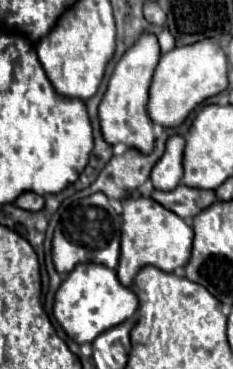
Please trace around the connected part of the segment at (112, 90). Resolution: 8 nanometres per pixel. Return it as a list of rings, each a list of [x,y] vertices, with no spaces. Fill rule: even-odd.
[[[141,34],[141,38],[135,42],[133,48],[129,48],[119,64],[115,66],[115,72],[109,80],[107,92],[99,104],[99,124],[103,140],[109,146],[125,144],[129,148],[139,150],[141,154],[149,154],[153,150],[153,122],[147,114],[147,98],[149,98],[149,84],[151,76],[155,72],[155,66],[159,62],[159,44],[153,34]]]

